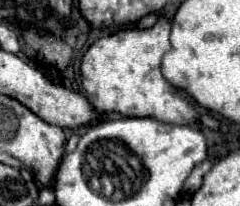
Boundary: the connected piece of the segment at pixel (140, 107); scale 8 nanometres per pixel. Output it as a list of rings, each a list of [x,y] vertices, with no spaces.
[[[159,21],[143,31],[125,27],[113,35],[97,39],[85,51],[81,59],[81,83],[87,99],[99,113],[153,117],[175,125],[189,125],[197,119],[191,101],[161,73],[161,59],[165,51],[169,51],[169,33],[169,21]]]

